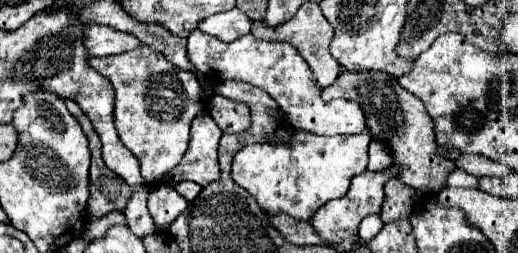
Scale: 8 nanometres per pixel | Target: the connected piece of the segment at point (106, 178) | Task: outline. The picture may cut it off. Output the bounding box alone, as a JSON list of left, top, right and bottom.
[64,99,134,219]

